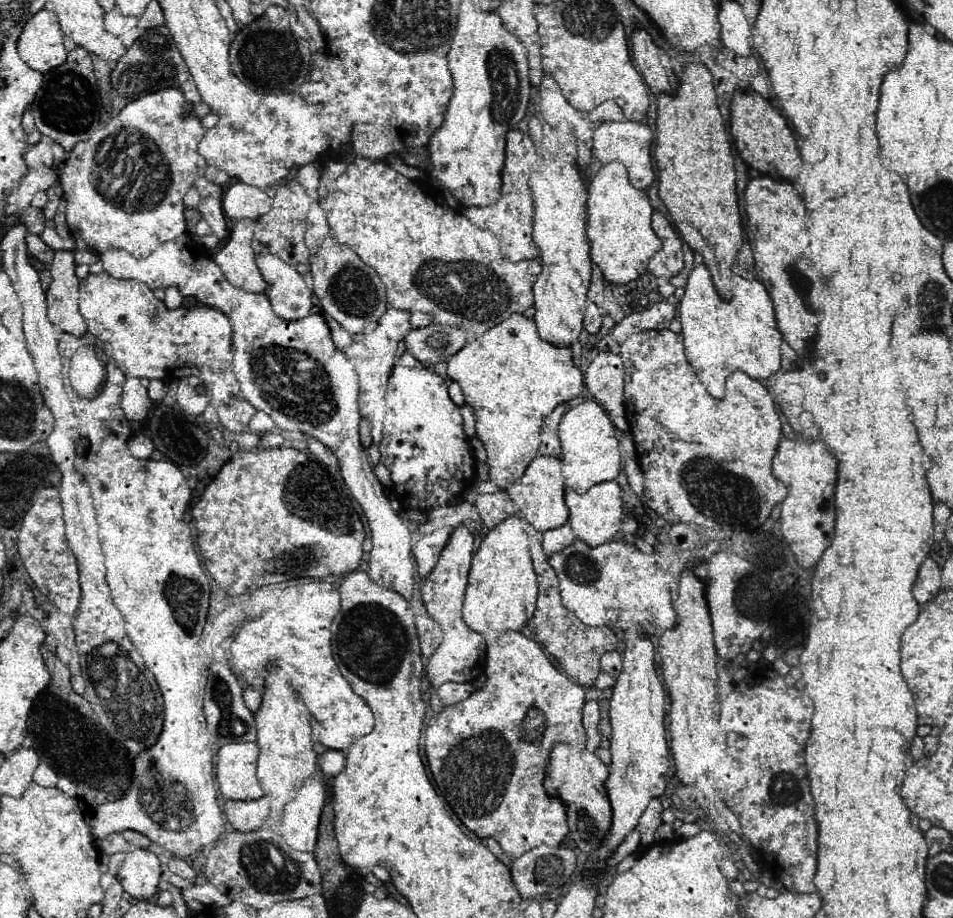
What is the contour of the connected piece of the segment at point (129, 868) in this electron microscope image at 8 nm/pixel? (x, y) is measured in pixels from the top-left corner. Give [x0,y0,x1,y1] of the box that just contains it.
[117,849,159,901]

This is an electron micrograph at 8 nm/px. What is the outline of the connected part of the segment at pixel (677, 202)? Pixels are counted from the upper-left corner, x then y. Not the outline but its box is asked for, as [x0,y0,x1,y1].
[655,65,743,299]

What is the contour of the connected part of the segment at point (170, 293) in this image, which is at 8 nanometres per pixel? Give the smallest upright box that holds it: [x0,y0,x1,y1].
[163,287,183,309]

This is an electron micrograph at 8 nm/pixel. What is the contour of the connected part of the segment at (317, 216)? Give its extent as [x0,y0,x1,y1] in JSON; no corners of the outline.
[305,201,387,335]

